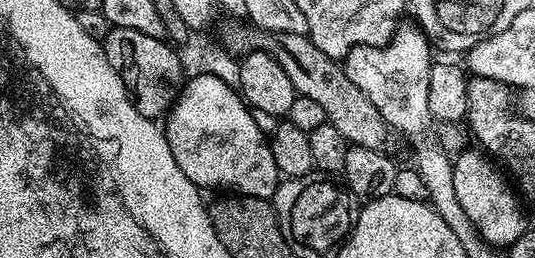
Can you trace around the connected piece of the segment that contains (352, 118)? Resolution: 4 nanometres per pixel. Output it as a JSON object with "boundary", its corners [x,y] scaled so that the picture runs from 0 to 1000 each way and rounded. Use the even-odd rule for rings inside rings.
{"boundary":[[[454,89],[426,101],[415,159],[413,171],[437,213],[508,213],[508,229],[516,229],[516,244],[531,260],[538,306],[546,306],[551,364],[583,384],[594,411],[606,415],[606,446],[615,484],[628,492],[628,508],[636,508],[636,523],[643,523],[643,539],[656,562],[690,578],[723,574],[721,558],[727,554],[729,531],[733,535],[729,481],[716,461],[710,430],[703,430],[703,415],[695,415],[695,384],[688,384],[688,368],[680,368],[680,353],[673,353],[673,337],[665,337],[658,306],[650,306],[645,264],[626,225],[606,213],[598,182],[581,167],[578,140],[503,128],[477,97]]]}

